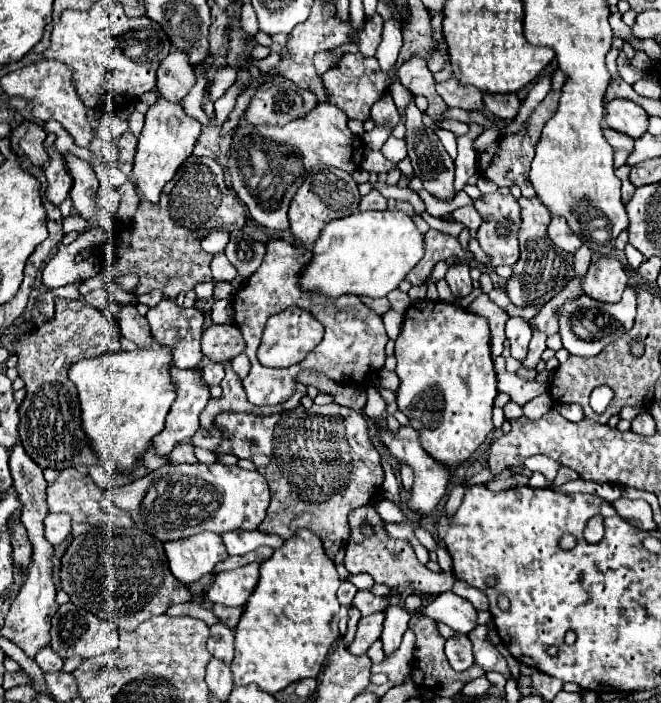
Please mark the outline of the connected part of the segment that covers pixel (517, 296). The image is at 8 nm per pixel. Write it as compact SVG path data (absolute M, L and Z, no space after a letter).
M518 198L518 204L522 208L522 226L518 232L520 240L520 260L514 264L514 274L506 282L506 294L516 306L544 306L550 298L558 296L562 292L562 286L570 278L576 278L574 274L574 262L568 260L570 256L556 258L560 254L558 248L550 242L546 228L550 224L550 212L544 208L544 204L538 198Z

